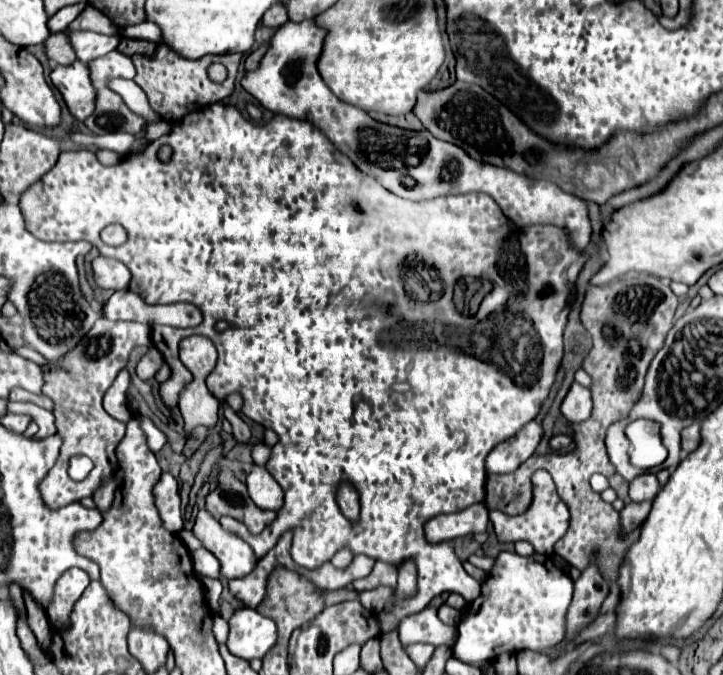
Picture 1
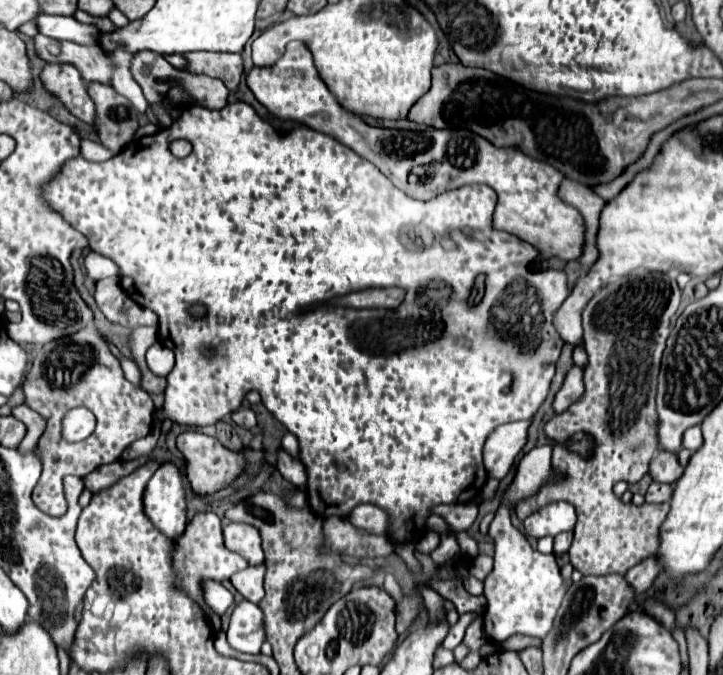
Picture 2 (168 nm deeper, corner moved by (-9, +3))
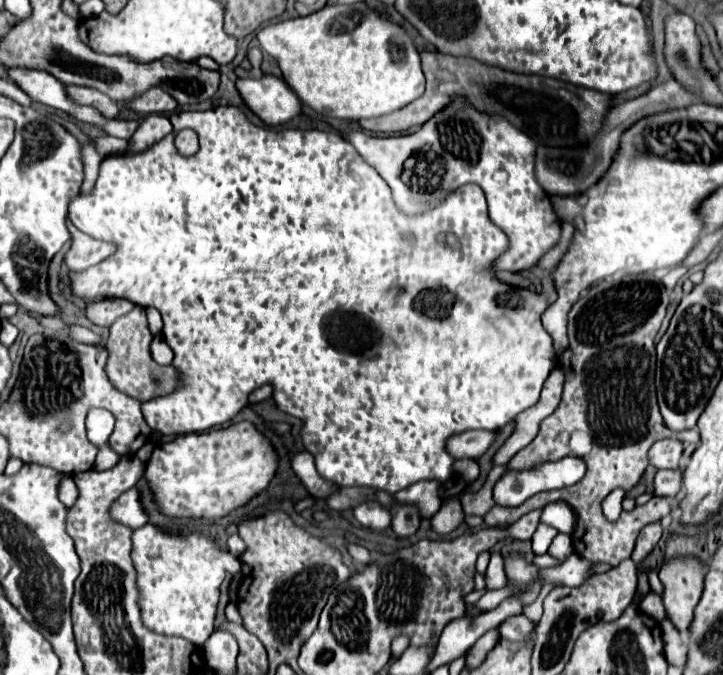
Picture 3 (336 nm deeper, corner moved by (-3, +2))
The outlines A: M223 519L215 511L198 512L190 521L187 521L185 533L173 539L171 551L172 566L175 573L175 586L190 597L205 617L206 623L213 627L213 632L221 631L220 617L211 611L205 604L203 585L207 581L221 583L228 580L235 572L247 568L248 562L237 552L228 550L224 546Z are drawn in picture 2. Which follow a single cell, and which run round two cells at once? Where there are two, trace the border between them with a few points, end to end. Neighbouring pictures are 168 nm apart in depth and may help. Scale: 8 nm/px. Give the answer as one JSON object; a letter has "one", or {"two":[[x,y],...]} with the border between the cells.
{"A":"one"}

